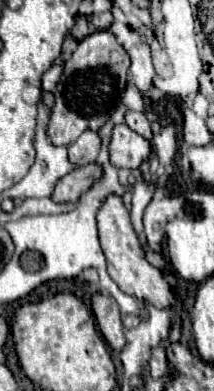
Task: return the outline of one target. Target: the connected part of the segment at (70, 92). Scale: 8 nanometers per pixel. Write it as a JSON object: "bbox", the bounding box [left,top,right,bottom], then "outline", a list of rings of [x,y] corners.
{"bbox":[47,30,129,144],"outline":[[[99,30],[83,38],[73,56],[63,66],[55,90],[55,106],[47,134],[53,144],[71,144],[85,130],[99,130],[121,104],[121,94],[127,84],[129,54],[109,30]]]}

